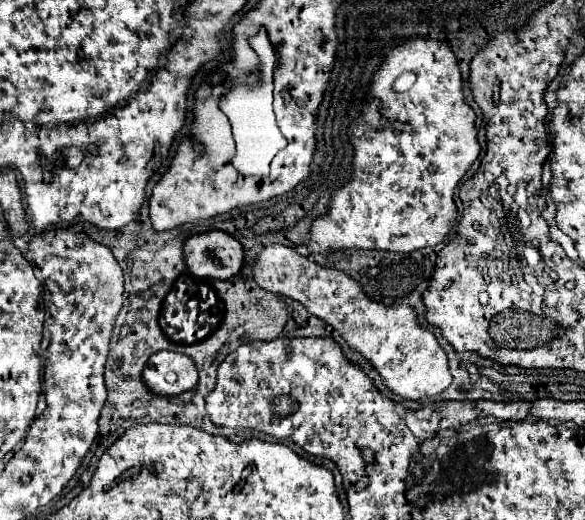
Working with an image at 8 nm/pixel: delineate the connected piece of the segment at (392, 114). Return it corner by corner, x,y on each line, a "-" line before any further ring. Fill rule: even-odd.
411,39
393,47
385,47
385,61
379,67
377,77
373,77
371,95
383,99
381,115
391,125
383,127
381,131
367,131
363,137
353,139
355,145
353,177
347,185
341,187
341,191
333,195
329,213
313,221
311,239
307,245
297,247
299,253
311,255
339,247
369,247
381,251
411,253
423,247
435,247
447,237
457,219
457,205
453,201
453,191
467,173
467,169
473,165
473,161
479,157
473,111
465,103
461,85
463,81
457,67
457,59
447,45
437,43
433,39
-
405,71
415,73
417,81
409,91
397,93
393,89
393,83
-
393,121
403,123
405,127
393,127

